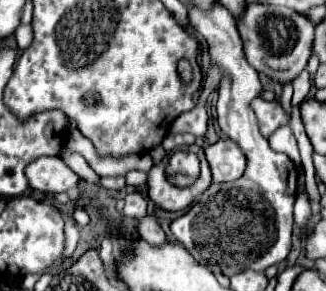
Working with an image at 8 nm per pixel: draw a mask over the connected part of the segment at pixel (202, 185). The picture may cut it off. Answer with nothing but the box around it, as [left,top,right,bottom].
[149,146,211,212]

